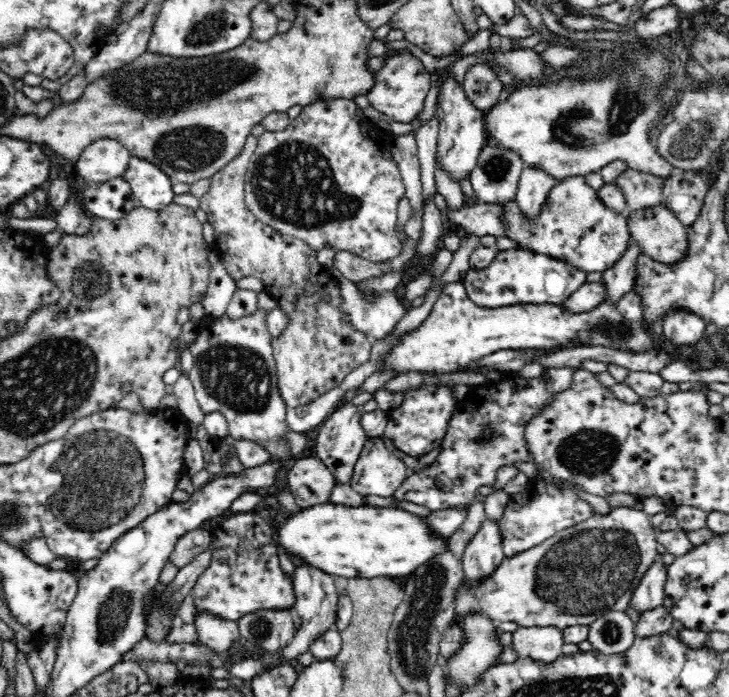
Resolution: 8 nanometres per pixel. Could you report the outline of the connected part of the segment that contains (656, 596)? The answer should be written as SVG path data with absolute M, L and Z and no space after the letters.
M658 559L646 570L638 587L634 589L632 607L640 614L644 614L663 606L666 582L667 566Z

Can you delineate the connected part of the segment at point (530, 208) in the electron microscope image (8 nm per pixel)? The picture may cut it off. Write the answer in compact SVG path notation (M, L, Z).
M526 167L520 176L514 201L526 217L535 217L556 183L557 178L544 173L544 170Z

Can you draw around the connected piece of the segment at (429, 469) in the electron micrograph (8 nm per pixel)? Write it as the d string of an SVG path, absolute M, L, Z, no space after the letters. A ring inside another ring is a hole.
M566 367L546 369L543 374L550 382L543 380L543 374L524 379L518 373L510 373L498 382L470 385L468 394L456 402L440 454L421 471L409 473L393 498L426 506L431 511L470 506L477 500L480 486L494 485L498 468L532 461L523 430L536 413L547 407L554 393L569 389L574 372Z

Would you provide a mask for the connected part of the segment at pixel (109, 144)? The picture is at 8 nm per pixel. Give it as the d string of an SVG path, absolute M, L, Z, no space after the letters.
M112 138L96 140L84 148L75 162L75 178L78 181L99 183L122 177L130 162L130 152Z

